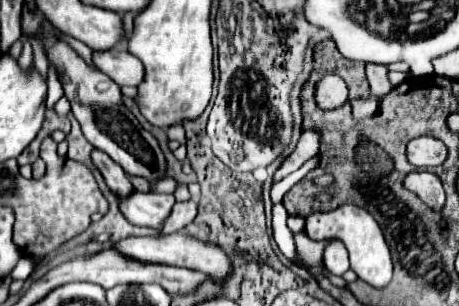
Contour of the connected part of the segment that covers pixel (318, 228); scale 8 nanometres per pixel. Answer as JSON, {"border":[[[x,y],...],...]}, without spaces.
{"border":[[[342,204],[336,210],[328,212],[312,212],[310,216],[306,216],[306,234],[310,240],[328,240],[328,238],[342,240],[350,254],[350,266],[358,274],[358,278],[374,288],[388,286],[392,278],[392,258],[386,240],[382,238],[382,230],[378,222],[374,222],[370,212],[354,204]]]}

